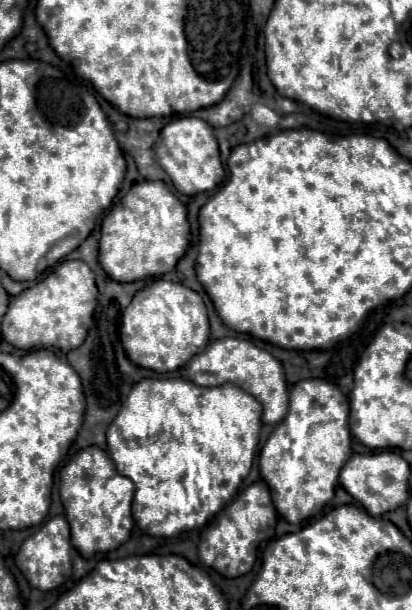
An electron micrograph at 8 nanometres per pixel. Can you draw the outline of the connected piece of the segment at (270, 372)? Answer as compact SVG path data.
M224 337L224 339L210 341L202 353L196 353L190 359L190 363L186 365L186 375L192 383L200 387L218 387L224 383L232 383L242 391L254 395L264 407L264 417L262 417L264 423L270 425L280 423L288 413L290 401L288 401L288 389L286 389L282 365L268 351L256 347L248 339Z

